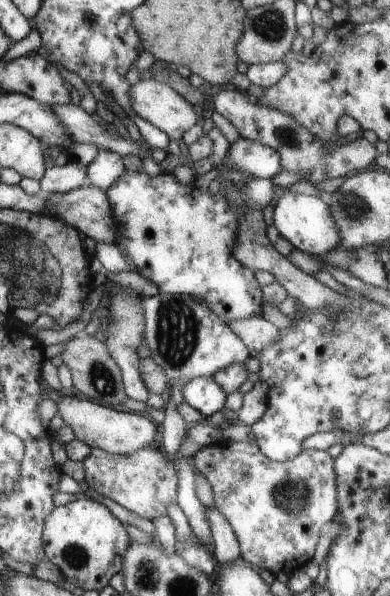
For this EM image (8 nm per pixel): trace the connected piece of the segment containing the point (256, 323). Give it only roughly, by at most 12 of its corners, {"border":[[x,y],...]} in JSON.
{"border":[[261,316],[225,321],[260,356],[280,339],[280,330]]}

